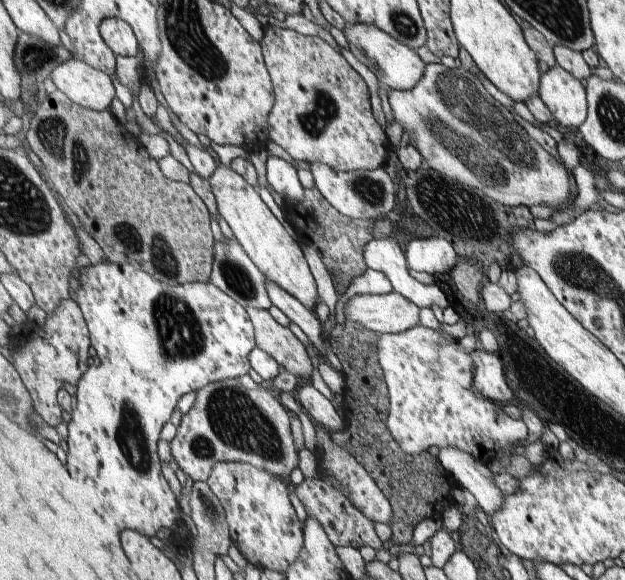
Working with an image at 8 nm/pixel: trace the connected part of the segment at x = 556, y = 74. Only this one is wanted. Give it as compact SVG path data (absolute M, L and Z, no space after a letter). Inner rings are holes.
M559 64L543 74L539 96L554 115L555 125L578 129L586 120L586 90L579 78Z

